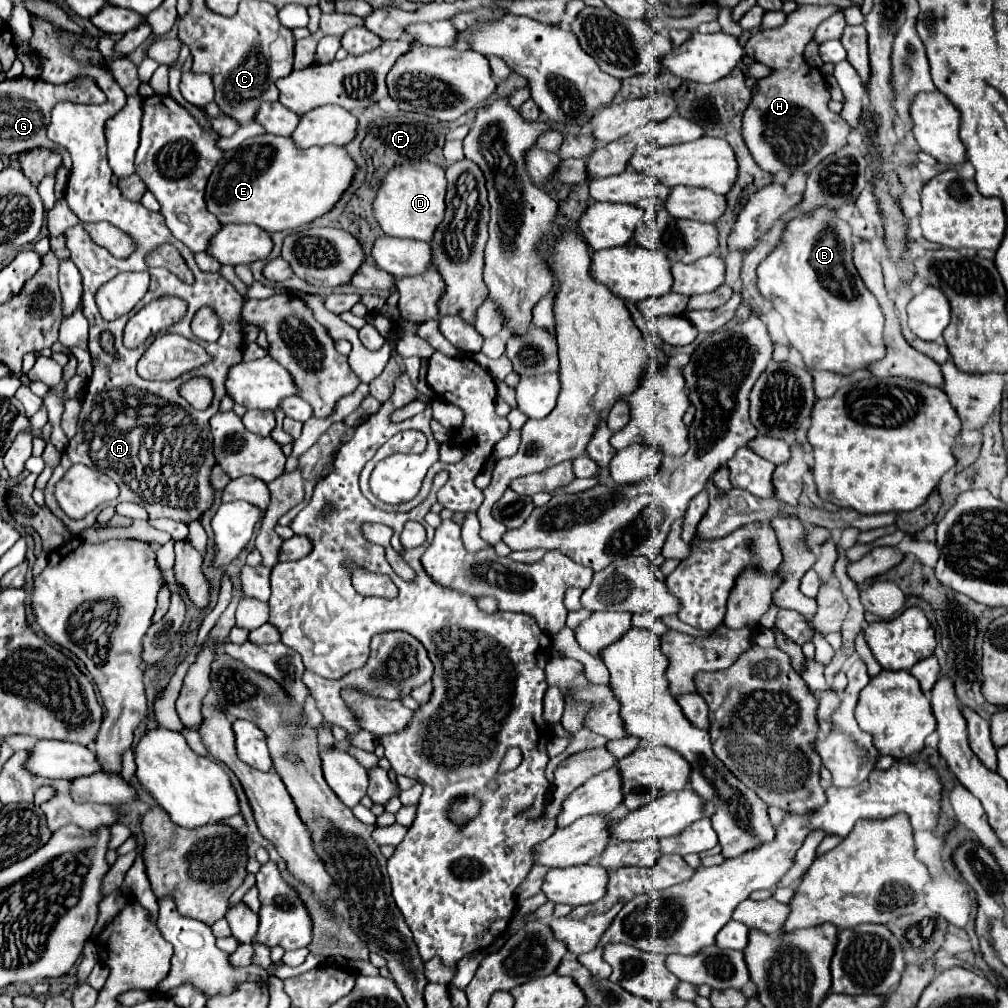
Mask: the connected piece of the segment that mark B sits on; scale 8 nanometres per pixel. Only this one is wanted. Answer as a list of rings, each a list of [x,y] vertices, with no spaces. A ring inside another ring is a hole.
[[[820,208],[806,216],[796,216],[794,220],[790,220],[782,244],[758,266],[758,288],[782,314],[784,332],[790,344],[802,354],[804,364],[810,372],[834,372],[850,376],[852,372],[862,370],[886,356],[886,346],[882,338],[882,308],[876,296],[868,292],[852,264],[850,226],[842,222],[836,212]]]

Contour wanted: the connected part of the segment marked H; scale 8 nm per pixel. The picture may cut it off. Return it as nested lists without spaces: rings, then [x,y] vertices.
[[[804,4],[788,14],[780,28],[762,30],[750,36],[744,50],[758,62],[774,62],[774,72],[758,82],[758,94],[752,98],[744,112],[744,142],[752,152],[758,166],[770,174],[780,170],[794,172],[802,162],[802,170],[808,174],[826,156],[838,152],[846,144],[850,132],[848,124],[828,108],[830,92],[824,76],[818,68],[804,62],[804,48],[814,38],[814,32],[822,20],[832,16],[838,8],[834,4],[814,6]]]

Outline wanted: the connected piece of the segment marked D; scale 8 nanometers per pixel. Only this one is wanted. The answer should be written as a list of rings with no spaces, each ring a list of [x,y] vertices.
[[[430,162],[418,164],[400,164],[388,170],[382,178],[376,198],[372,202],[372,214],[380,224],[382,232],[396,238],[414,238],[430,242],[436,226],[444,218],[444,196],[446,196],[446,178],[444,170]]]

